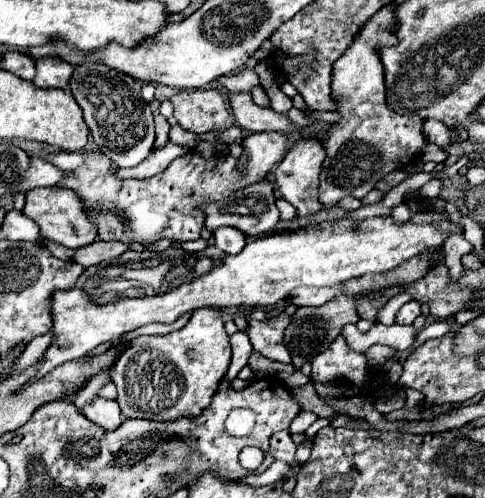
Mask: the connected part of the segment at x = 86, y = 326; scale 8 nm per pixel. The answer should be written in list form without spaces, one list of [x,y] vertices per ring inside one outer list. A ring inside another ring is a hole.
[[[391,216],[389,218],[365,218],[365,220],[335,220],[335,222],[323,222],[323,224],[313,224],[307,228],[299,228],[293,232],[277,232],[269,234],[265,238],[251,240],[245,244],[245,248],[237,256],[223,254],[215,246],[207,246],[201,252],[181,252],[181,284],[165,294],[157,294],[151,298],[121,298],[109,304],[97,304],[91,300],[89,292],[85,290],[85,280],[95,274],[95,266],[86,268],[77,280],[77,286],[69,290],[57,290],[53,292],[53,298],[49,302],[49,312],[53,318],[53,328],[51,328],[51,344],[45,350],[43,358],[39,360],[39,370],[37,378],[49,374],[53,368],[69,362],[69,360],[79,360],[85,358],[93,348],[105,342],[113,342],[121,338],[125,332],[137,330],[145,324],[161,322],[161,324],[173,324],[179,316],[185,312],[191,312],[201,306],[215,306],[215,308],[259,308],[259,306],[275,306],[277,302],[289,298],[291,290],[297,286],[337,286],[345,284],[351,278],[361,278],[365,274],[385,274],[395,268],[399,268],[403,262],[421,256],[429,250],[441,250],[445,240],[455,234],[457,230],[463,230],[459,224],[453,224],[451,220],[441,220],[441,222],[431,222],[431,224],[413,224],[413,222],[403,222],[397,224]],[[201,258],[211,258],[213,266],[211,270],[199,274],[197,272],[197,262]]]

